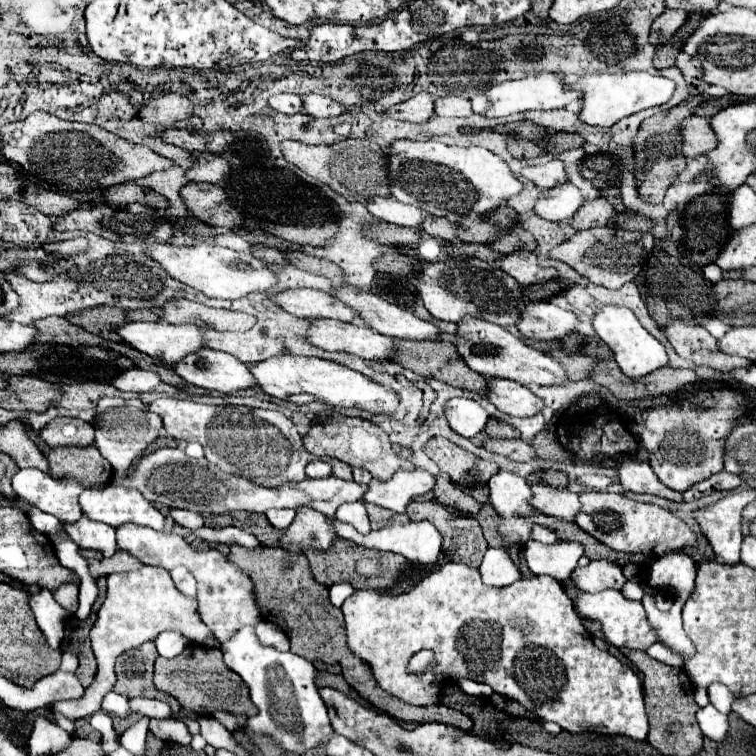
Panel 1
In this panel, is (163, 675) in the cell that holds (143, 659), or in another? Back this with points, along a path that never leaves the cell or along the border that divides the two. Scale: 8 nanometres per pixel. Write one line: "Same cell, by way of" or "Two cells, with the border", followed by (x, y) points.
Two cells, with the border (159, 656), (156, 659), (153, 670), (154, 685), (158, 691), (172, 695), (183, 708)

